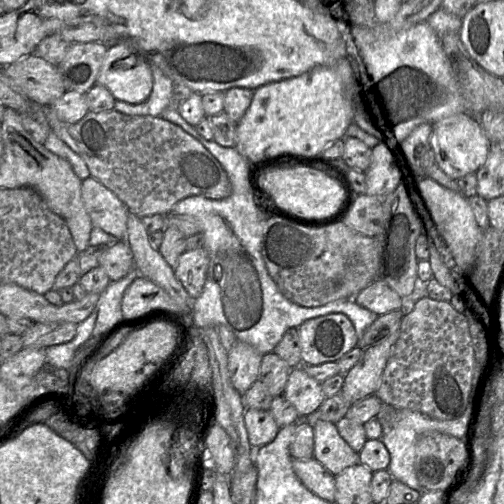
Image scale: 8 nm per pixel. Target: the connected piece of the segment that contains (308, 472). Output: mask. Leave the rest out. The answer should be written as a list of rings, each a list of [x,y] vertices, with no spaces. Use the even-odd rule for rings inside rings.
[[[315,458],[293,459],[293,470],[302,484],[318,497],[334,502],[335,477]]]

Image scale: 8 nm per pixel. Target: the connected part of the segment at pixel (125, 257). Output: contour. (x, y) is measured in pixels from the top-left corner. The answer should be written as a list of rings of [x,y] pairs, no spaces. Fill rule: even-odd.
[[[120,239],[106,247],[99,265],[105,269],[111,281],[125,277],[135,267],[133,252],[127,241]]]

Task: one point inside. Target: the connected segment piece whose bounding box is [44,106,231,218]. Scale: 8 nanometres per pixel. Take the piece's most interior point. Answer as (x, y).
(150, 164)

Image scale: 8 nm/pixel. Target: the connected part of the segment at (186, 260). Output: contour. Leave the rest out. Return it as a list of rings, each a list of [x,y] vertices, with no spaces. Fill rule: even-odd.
[[[200,247],[195,250],[185,250],[174,267],[176,277],[194,299],[203,291],[208,264],[208,253],[204,247]]]

